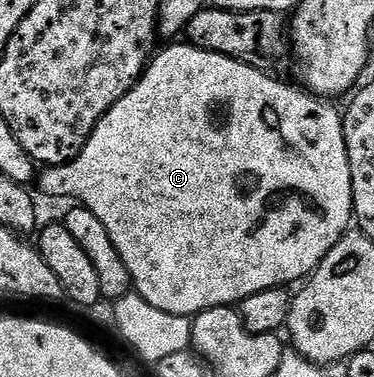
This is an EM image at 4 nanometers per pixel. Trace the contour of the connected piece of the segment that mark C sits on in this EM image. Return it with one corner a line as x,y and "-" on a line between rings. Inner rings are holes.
189,41
166,45
160,51
149,60
133,89
120,101
116,101
116,105
112,105
109,113
98,122
92,137
88,137
85,149
71,163
45,168
37,176
36,187
50,199
74,198
75,204
96,213
96,217
100,217
104,224
104,229
108,229
112,245
116,245
120,257
124,257
124,265
128,265
133,290
144,297
148,305
164,309
164,313
193,317
209,307
237,305
244,297
252,297
252,293
264,293
264,289
289,288
290,283
301,284
309,280
324,257
328,257
331,249
352,227
352,169
348,165
344,141
343,112
337,111
331,100
312,95
301,86
289,87
273,74
258,71
227,55
205,51
-
218,111
226,114
226,119
219,123

